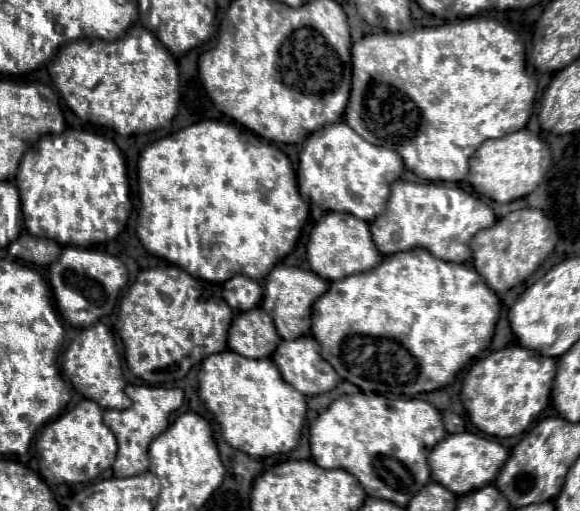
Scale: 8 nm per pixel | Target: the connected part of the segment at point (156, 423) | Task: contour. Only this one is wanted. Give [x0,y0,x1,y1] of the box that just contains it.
[104,386,184,476]

